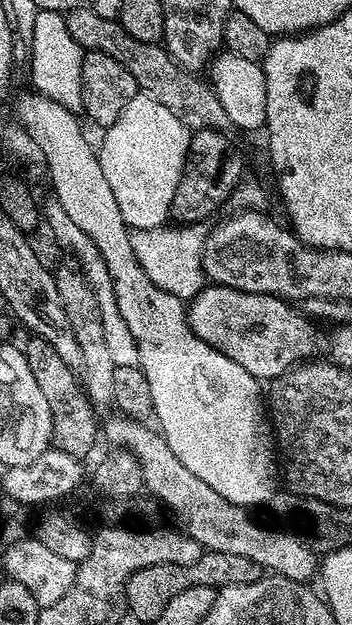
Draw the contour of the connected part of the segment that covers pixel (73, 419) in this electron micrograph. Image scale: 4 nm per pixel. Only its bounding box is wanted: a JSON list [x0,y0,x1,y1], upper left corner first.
[23,337,99,457]

